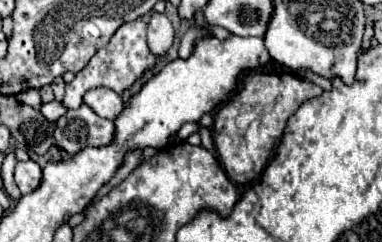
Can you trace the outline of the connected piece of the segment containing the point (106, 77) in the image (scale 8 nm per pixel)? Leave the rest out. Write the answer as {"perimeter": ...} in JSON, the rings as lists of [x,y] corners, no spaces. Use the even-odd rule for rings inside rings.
{"perimeter":[[[136,18],[132,22],[122,24],[114,32],[112,40],[96,52],[96,56],[88,62],[88,66],[84,70],[80,70],[70,84],[66,84],[66,94],[64,94],[62,104],[66,108],[80,108],[84,94],[92,88],[98,88],[98,86],[106,86],[106,88],[112,88],[116,92],[130,90],[136,84],[136,80],[144,76],[144,72],[162,64],[164,56],[156,56],[150,52],[148,42],[146,42],[146,34],[148,34],[148,24],[144,22],[144,18]]]}

